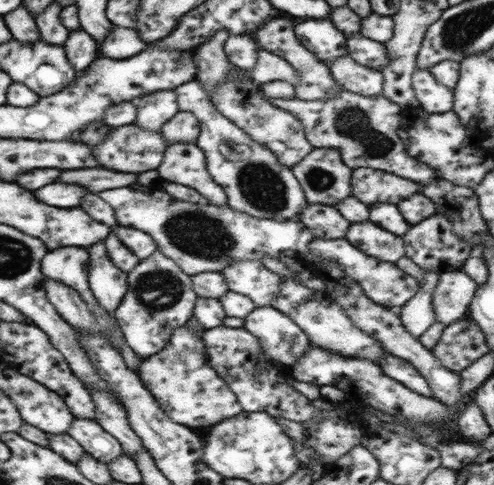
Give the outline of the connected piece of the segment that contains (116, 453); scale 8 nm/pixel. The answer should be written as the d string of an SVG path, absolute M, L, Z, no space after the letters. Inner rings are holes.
M75 417L67 434L82 445L93 459L106 465L123 454L120 442L94 420Z

